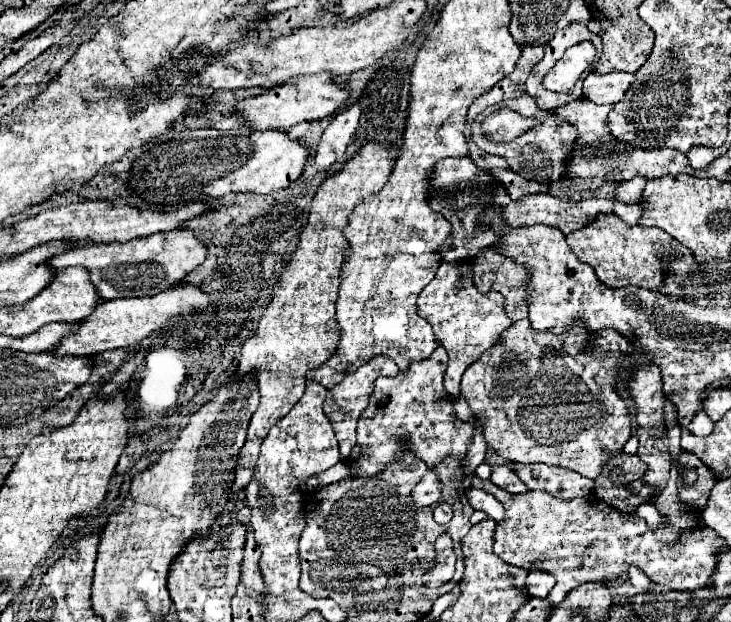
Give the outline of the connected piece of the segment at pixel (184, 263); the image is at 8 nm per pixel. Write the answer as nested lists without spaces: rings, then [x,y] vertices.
[[[175,228],[171,232],[157,232],[131,242],[111,244],[83,244],[63,254],[55,254],[47,260],[55,270],[67,266],[83,266],[89,270],[91,282],[103,300],[125,298],[125,296],[153,296],[175,286],[185,274],[205,260],[207,248],[193,236],[191,230]]]

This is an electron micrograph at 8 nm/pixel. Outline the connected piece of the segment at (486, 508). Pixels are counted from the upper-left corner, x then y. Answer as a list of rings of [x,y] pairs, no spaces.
[[[471,488],[471,490],[467,492],[467,496],[469,496],[469,502],[471,502],[471,506],[473,506],[475,510],[487,512],[495,522],[503,518],[503,508],[501,508],[501,504],[499,504],[491,494]]]

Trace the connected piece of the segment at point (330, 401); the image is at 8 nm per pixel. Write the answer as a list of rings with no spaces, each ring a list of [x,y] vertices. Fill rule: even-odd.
[[[375,356],[367,364],[363,364],[357,372],[353,372],[345,380],[341,380],[337,386],[327,390],[327,398],[325,398],[325,404],[323,404],[325,410],[323,412],[327,412],[327,418],[331,418],[331,426],[335,428],[335,434],[337,434],[337,440],[339,440],[339,448],[341,448],[341,460],[347,460],[351,450],[353,450],[353,446],[355,446],[357,420],[359,420],[361,412],[369,404],[369,396],[373,392],[375,380],[379,376],[397,376],[397,374],[399,374],[399,368],[397,368],[397,364],[391,358]]]

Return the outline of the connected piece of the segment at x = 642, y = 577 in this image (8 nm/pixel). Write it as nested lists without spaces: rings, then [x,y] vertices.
[[[631,566],[627,573],[631,584],[641,591],[646,591],[652,587],[653,583],[641,569]]]

